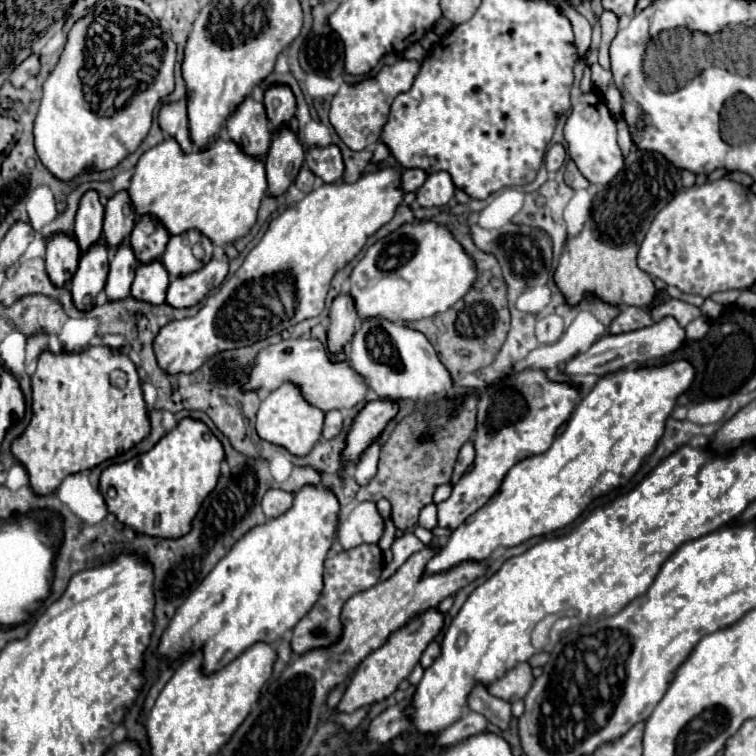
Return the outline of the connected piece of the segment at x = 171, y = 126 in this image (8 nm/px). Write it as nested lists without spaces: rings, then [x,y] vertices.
[[[179,100],[173,104],[167,104],[159,112],[159,126],[165,134],[175,136],[177,144],[183,148],[183,152],[193,152],[195,146],[189,138],[189,124],[187,124],[187,102]]]

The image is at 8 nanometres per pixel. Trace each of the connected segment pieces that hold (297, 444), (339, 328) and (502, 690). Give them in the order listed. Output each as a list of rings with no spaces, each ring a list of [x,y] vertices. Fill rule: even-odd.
[[[283,384],[275,392],[269,392],[263,396],[259,412],[257,412],[255,430],[261,440],[275,444],[275,446],[283,446],[293,456],[307,456],[321,438],[323,416],[325,414],[319,408],[315,408],[303,400],[297,386]]]
[[[349,294],[337,296],[333,300],[329,320],[331,324],[327,330],[327,348],[331,354],[345,352],[345,346],[351,342],[351,336],[355,334],[355,322],[357,322],[355,304]]]
[[[523,662],[523,664],[517,664],[513,670],[509,670],[501,680],[491,684],[487,690],[489,690],[489,694],[513,704],[513,702],[525,698],[525,694],[529,692],[533,682],[535,682],[535,678],[533,678],[531,666],[527,662]]]

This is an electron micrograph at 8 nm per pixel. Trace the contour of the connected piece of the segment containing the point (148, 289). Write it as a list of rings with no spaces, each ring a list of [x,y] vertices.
[[[155,260],[151,264],[141,264],[137,268],[137,274],[131,286],[131,296],[135,296],[135,300],[143,300],[153,306],[163,304],[167,286],[169,286],[169,274],[163,268],[163,264]]]

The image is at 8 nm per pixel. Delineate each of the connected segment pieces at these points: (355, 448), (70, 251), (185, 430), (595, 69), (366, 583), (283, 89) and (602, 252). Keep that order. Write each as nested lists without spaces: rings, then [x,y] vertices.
[[[373,400],[367,402],[365,408],[355,416],[349,434],[347,434],[347,442],[341,454],[341,462],[343,462],[343,470],[347,466],[355,466],[361,456],[365,454],[365,450],[377,442],[377,438],[381,436],[381,432],[385,430],[385,426],[395,418],[399,410],[397,402],[389,402],[389,400]]]
[[[59,234],[47,240],[47,274],[55,286],[69,286],[79,264],[79,246],[69,234]]]
[[[185,418],[169,434],[165,434],[151,452],[141,454],[139,458],[133,458],[123,464],[113,464],[103,470],[99,490],[103,492],[107,510],[127,528],[135,528],[135,532],[147,536],[185,536],[187,532],[191,532],[191,520],[195,518],[195,512],[199,512],[199,504],[215,490],[221,460],[223,446],[211,434],[211,430],[199,420]]]
[[[591,64],[591,82],[597,92],[605,94],[607,88],[613,84],[613,76],[609,70],[603,70],[599,64]]]
[[[361,544],[359,548],[351,548],[351,550],[343,550],[339,554],[335,554],[333,558],[325,560],[325,576],[323,576],[323,590],[319,600],[313,604],[313,608],[309,610],[307,616],[303,616],[297,626],[293,628],[293,638],[291,638],[291,648],[295,654],[303,654],[311,648],[319,648],[319,646],[331,646],[339,636],[339,614],[341,614],[341,606],[357,592],[369,590],[371,586],[377,584],[379,574],[383,568],[383,552],[377,544]]]
[[[271,86],[265,92],[263,106],[275,132],[283,128],[283,124],[289,126],[295,116],[295,96],[287,86]]]
[[[633,150],[625,158],[625,168],[607,186],[599,186],[593,200],[591,218],[585,228],[567,242],[559,266],[555,270],[555,284],[569,306],[577,306],[585,296],[595,296],[609,306],[639,306],[647,308],[655,296],[651,276],[637,266],[639,244],[653,216],[677,192],[681,192],[679,170],[657,152]]]

